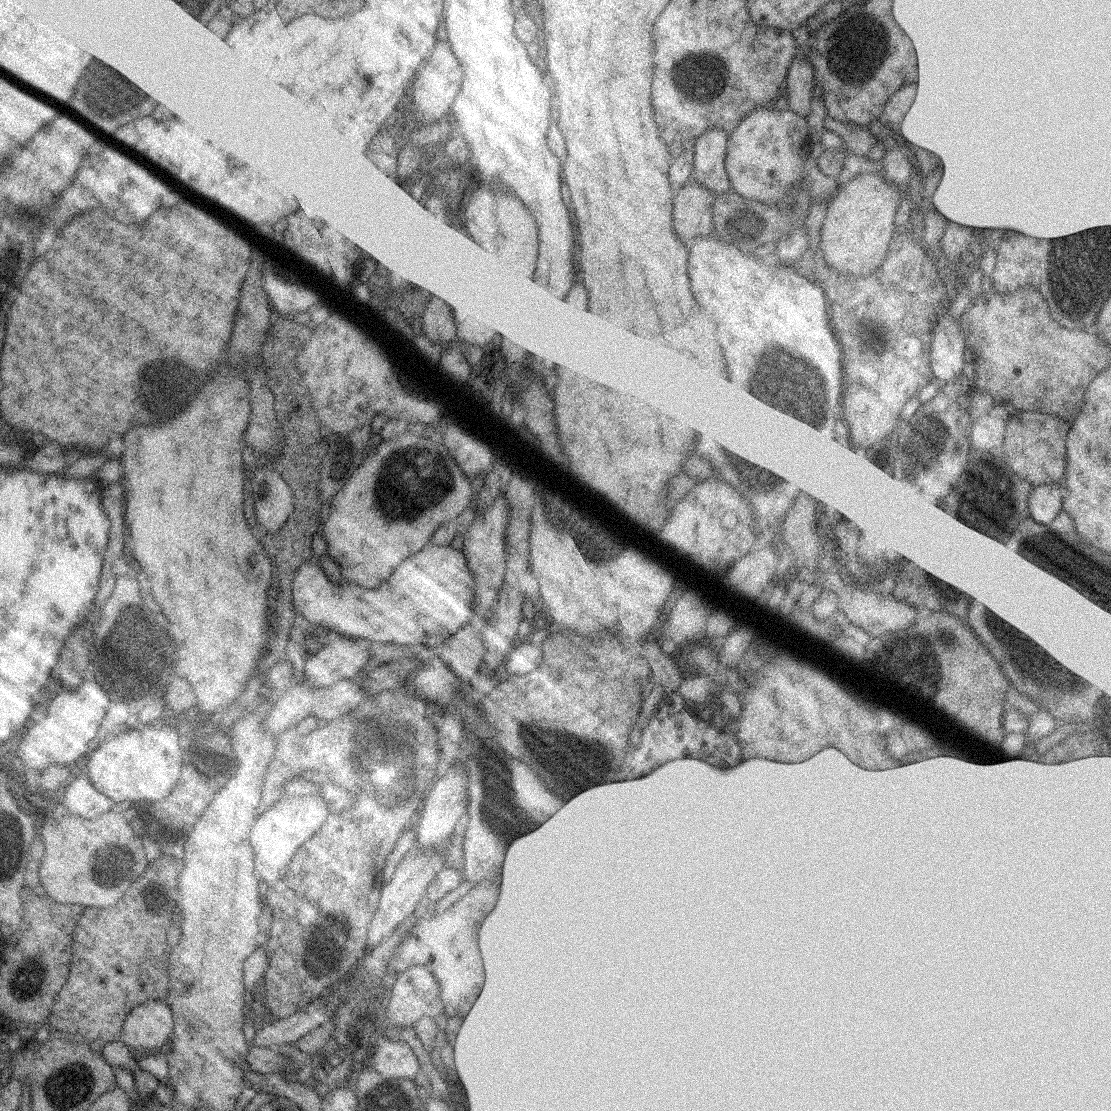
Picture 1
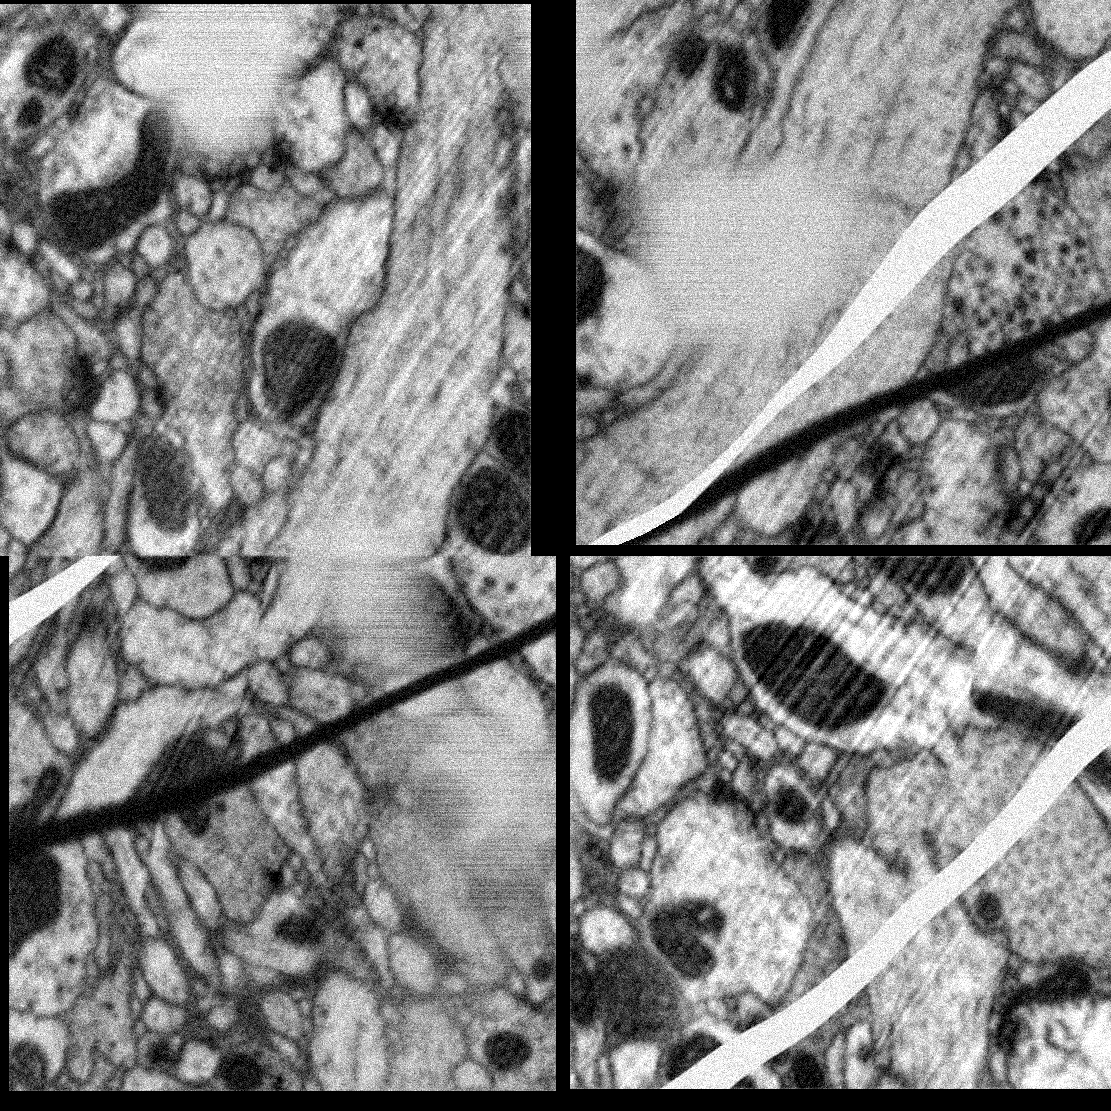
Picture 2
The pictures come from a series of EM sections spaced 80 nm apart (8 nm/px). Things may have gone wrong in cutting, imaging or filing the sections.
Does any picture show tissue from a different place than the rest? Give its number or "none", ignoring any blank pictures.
none

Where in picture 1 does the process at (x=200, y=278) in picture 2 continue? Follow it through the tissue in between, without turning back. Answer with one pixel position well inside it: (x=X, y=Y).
(x=858, y=221)

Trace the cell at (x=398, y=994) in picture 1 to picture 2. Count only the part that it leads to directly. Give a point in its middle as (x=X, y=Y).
(x=164, y=975)

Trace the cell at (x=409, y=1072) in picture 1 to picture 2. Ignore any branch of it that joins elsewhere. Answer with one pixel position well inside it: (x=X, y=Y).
(x=159, y=1016)

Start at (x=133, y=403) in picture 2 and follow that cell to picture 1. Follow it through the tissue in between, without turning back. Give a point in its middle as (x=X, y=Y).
(x=947, y=349)

